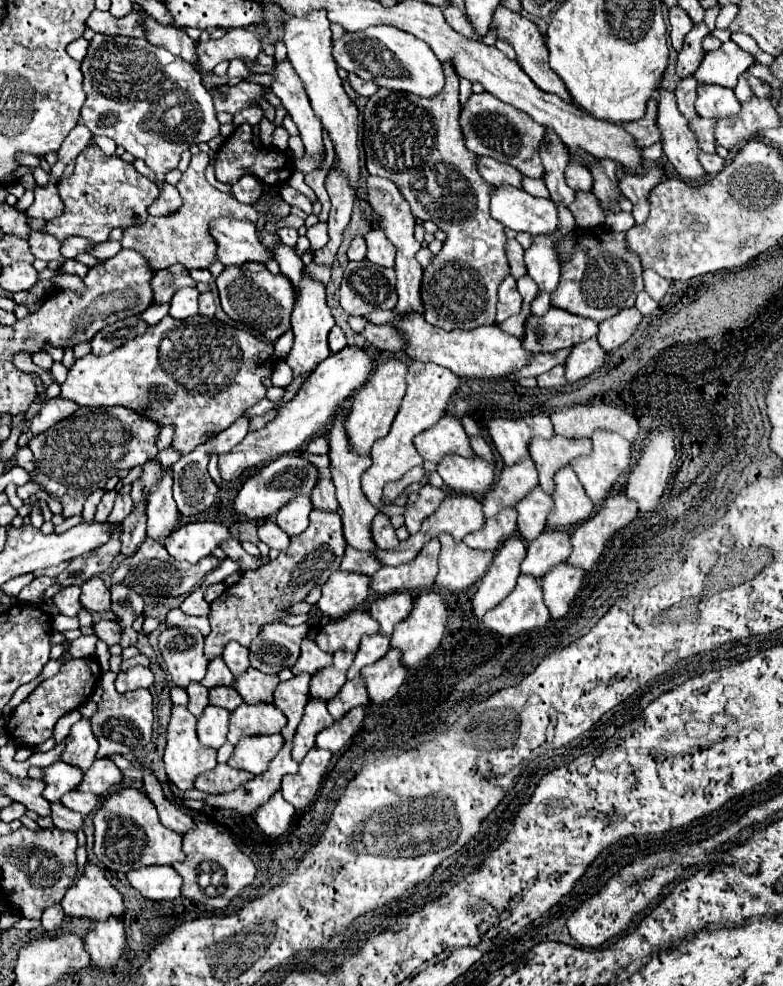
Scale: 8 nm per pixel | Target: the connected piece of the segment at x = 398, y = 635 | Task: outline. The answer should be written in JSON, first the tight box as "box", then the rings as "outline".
{"box":[392,591,448,667],"outline":[[[436,591],[420,593],[420,597],[416,597],[412,617],[396,625],[396,633],[392,635],[392,647],[400,651],[400,661],[404,667],[420,667],[428,657],[432,657],[432,653],[436,653],[440,639],[444,635],[446,619],[448,619],[448,613],[446,613],[444,599]]]}

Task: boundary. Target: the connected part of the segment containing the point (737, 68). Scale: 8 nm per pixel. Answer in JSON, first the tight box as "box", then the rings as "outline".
{"box":[694,41,754,89],"outline":[[[734,41],[722,43],[720,49],[704,55],[694,79],[700,85],[720,85],[726,89],[736,87],[736,79],[754,63],[754,57],[742,51]]]}

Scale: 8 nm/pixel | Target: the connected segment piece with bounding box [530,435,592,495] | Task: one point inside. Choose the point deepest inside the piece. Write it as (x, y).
(552, 454)

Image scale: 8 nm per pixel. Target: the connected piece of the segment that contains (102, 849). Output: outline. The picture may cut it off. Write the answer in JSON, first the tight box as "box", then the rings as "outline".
{"box":[94,789,184,873],"outline":[[[120,789],[112,797],[102,797],[102,807],[94,815],[94,853],[106,869],[128,873],[150,865],[174,865],[184,861],[182,835],[164,829],[158,821],[156,807],[138,789]]]}

